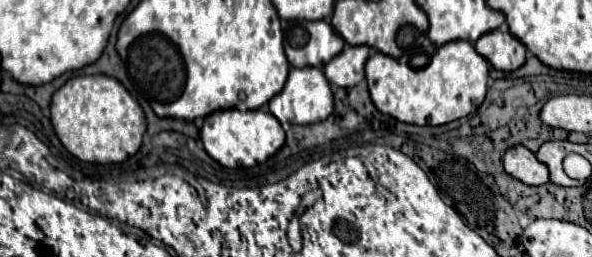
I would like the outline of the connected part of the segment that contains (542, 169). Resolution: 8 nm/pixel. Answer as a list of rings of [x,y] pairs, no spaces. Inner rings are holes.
[[[515,145],[505,153],[505,171],[525,185],[543,185],[549,181],[549,169],[523,145]]]

